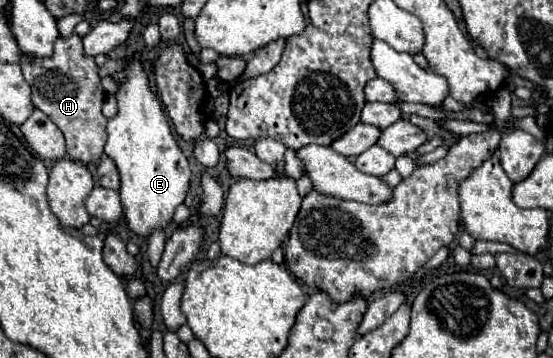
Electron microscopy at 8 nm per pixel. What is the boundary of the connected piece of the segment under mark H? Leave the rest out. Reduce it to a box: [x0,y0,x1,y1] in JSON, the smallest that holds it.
[21,35,107,165]

